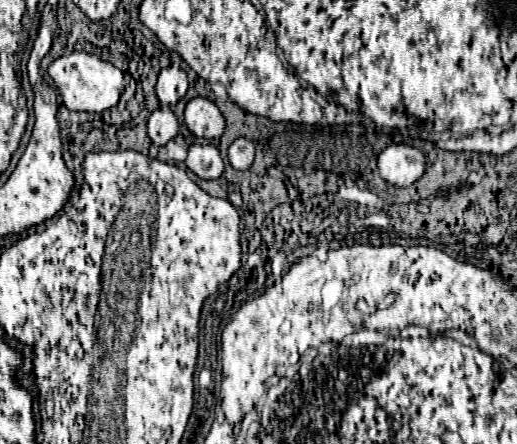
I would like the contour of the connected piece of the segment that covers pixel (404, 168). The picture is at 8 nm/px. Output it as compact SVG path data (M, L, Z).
M389 145L379 153L377 169L387 183L409 187L425 173L425 155L411 145Z

